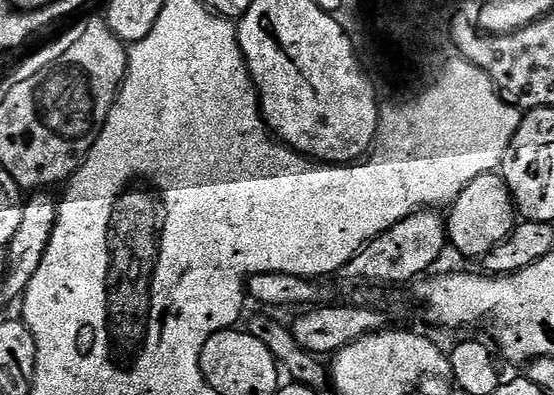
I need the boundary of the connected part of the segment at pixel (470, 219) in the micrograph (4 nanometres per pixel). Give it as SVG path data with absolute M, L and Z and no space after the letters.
M498 172L477 175L477 179L473 179L473 183L469 183L461 195L457 195L449 212L451 217L449 213L446 223L450 248L467 257L486 258L493 247L506 241L517 228L515 200L511 198L509 187Z

